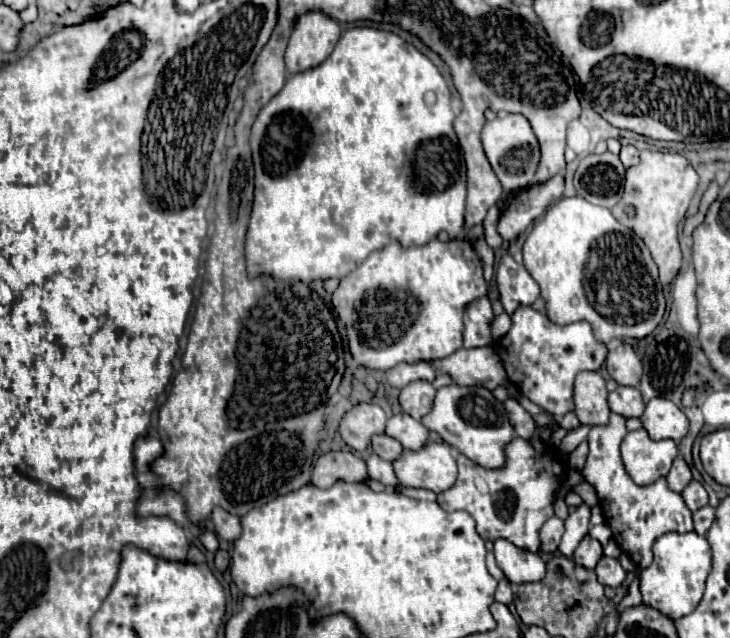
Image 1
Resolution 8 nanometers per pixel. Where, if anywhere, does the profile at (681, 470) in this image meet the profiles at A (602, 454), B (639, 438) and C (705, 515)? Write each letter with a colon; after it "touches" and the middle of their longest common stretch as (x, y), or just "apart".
A: touches (670, 487)
B: touches (671, 466)
C: apart

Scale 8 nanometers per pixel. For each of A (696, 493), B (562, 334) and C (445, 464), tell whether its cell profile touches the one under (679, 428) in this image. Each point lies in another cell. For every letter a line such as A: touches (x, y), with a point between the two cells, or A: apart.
A: apart
B: apart
C: apart

